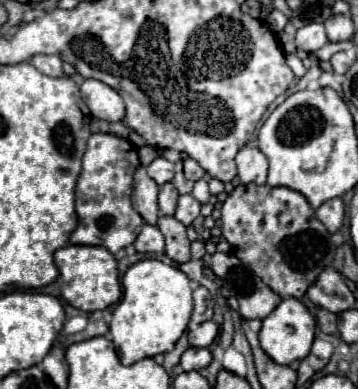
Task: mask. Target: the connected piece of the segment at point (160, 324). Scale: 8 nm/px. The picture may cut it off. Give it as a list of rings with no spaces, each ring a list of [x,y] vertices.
[[[143,259],[129,267],[123,277],[123,297],[109,323],[111,341],[115,343],[123,365],[133,365],[145,357],[155,357],[175,347],[177,339],[187,329],[193,311],[191,293],[189,277],[183,275],[181,269],[165,265],[163,261]]]

